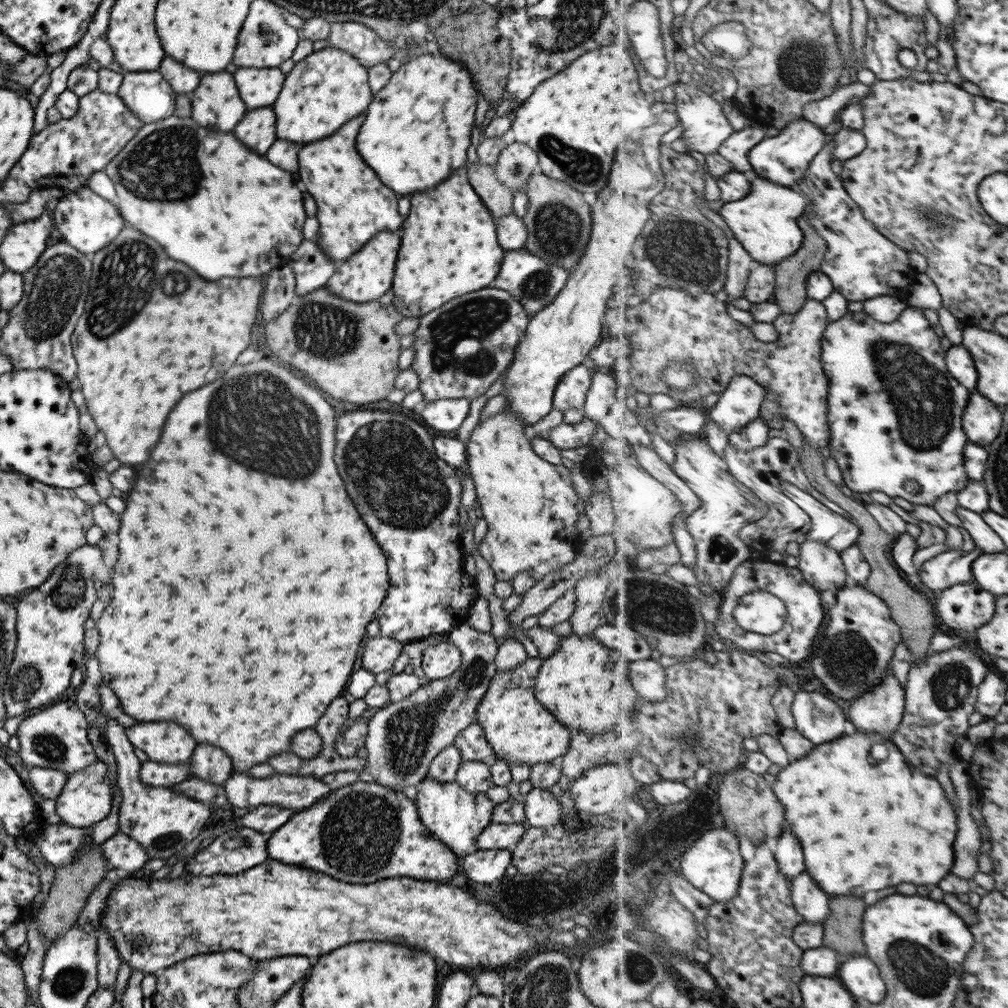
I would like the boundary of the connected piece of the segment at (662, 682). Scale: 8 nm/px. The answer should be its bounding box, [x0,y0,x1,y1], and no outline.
[630,660,667,703]

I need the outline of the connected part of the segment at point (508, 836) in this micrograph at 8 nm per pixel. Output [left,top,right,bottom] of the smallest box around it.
[474,823,525,850]

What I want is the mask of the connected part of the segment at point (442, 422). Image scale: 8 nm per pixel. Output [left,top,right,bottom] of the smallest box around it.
[417,398,469,432]

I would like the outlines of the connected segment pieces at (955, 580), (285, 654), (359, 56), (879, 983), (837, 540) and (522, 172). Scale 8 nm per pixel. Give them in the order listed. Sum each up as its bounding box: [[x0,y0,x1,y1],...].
[[919,547,986,591],[92,354,388,773],[327,22,392,69],[839,955,888,1004],[780,482,862,554],[494,141,541,194]]

